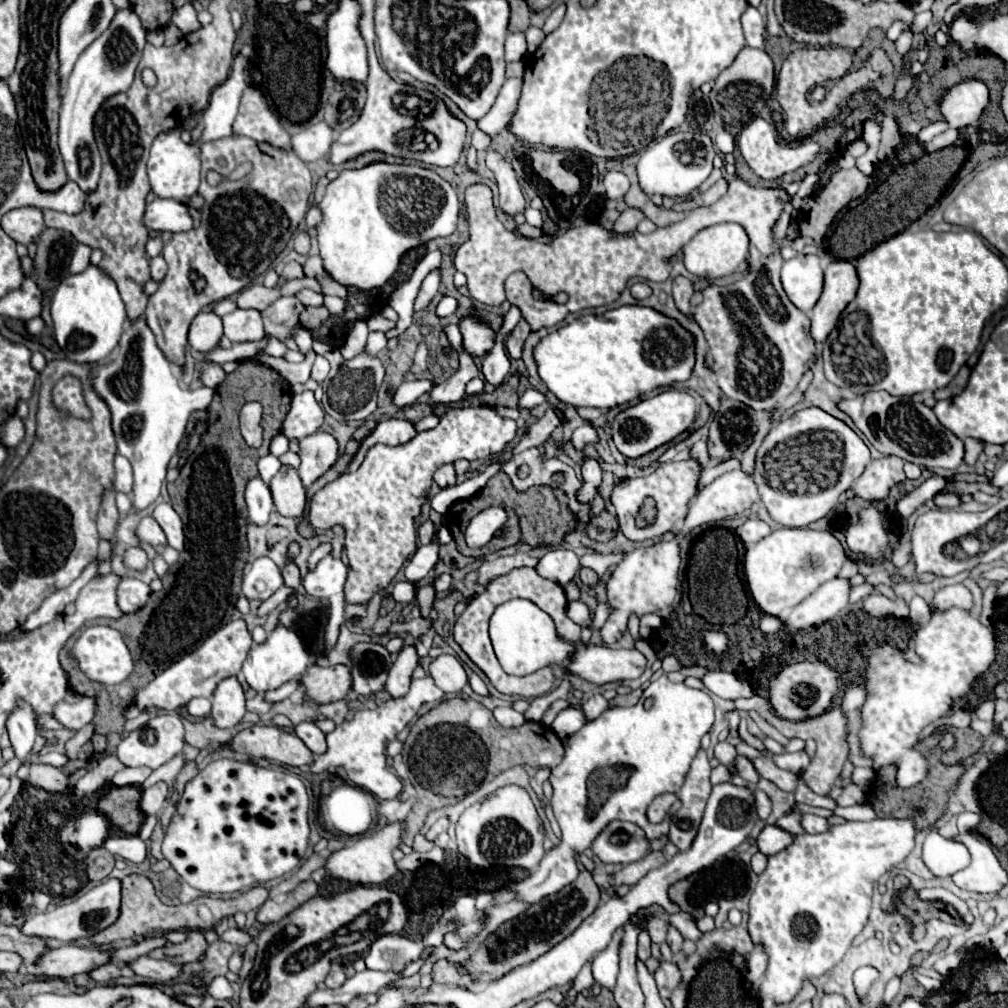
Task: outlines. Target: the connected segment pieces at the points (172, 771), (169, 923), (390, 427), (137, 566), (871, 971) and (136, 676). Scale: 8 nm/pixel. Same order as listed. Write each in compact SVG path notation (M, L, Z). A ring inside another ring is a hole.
M182 754L174 756L170 762L166 762L166 764L160 766L160 768L156 768L156 770L144 780L144 788L152 786L152 784L156 784L156 782L160 782L160 780L164 780L166 784L172 784L174 778L176 778L176 774L178 774L178 770L182 768L182 764L184 764Z
M130 874L122 880L122 908L120 908L120 918L106 930L98 932L96 936L90 938L90 942L96 944L108 944L108 942L116 942L116 940L126 940L126 938L138 938L144 936L146 930L208 930L214 928L218 924L218 920L222 920L222 916L232 916L232 910L238 910L238 902L232 900L218 900L218 898L198 898L190 904L182 904L182 906L166 906L158 900L158 896L154 894L154 886L152 882L142 876L142 874Z
M380 416L374 430L360 442L360 448L352 456L348 470L356 470L362 464L370 446L374 446L378 442L388 444L388 446L396 446L396 444L408 442L412 436L416 436L416 432L408 420L400 420L400 418L392 418L392 416Z
M130 548L126 554L124 554L124 562L128 568L134 568L134 570L144 570L148 558L146 558L146 552L142 548Z
M862 966L862 968L858 968L854 972L854 978L852 978L854 980L854 988L856 988L856 994L860 996L862 1004L866 1002L866 994L868 994L870 986L878 980L878 976L880 976L880 972L876 968L872 968L872 966Z
M244 360L238 364L238 368L226 376L226 380L216 388L214 400L208 406L208 418L206 418L206 432L200 436L200 444L196 446L194 454L186 460L186 464L182 466L178 478L174 484L168 486L168 494L172 496L172 508L178 512L178 516L182 518L184 524L184 536L186 536L186 544L184 550L180 552L178 562L170 564L168 572L160 578L164 588L160 592L152 592L152 596L148 598L148 602L144 604L144 608L132 612L132 614L124 614L120 620L116 620L116 630L124 636L124 642L128 644L132 658L134 658L134 672L132 676L128 676L128 680L124 680L118 686L104 686L104 684L96 684L92 680L88 680L80 668L74 664L74 660L68 656L70 648L62 648L60 652L60 664L68 674L68 688L80 696L92 696L96 700L96 714L92 718L94 724L94 732L108 736L110 732L116 732L118 736L122 736L124 732L124 710L132 704L134 694L140 686L146 686L158 672L160 668L166 666L168 660L176 662L182 656L190 654L192 650L196 650L212 632L216 632L216 628L222 628L226 622L230 622L230 616L236 608L236 600L240 594L240 584L242 584L242 570L246 564L246 556L248 556L248 544L246 544L246 502L244 502L244 488L246 482L258 474L256 462L268 454L268 446L270 440L280 434L282 422L290 410L290 400L292 400L292 390L290 384L272 368L260 364L260 362L250 362ZM250 400L258 400L264 406L264 414L262 414L262 428L264 428L264 442L258 450L248 448L244 438L240 436L240 428L238 428L238 412L242 408L244 402Z

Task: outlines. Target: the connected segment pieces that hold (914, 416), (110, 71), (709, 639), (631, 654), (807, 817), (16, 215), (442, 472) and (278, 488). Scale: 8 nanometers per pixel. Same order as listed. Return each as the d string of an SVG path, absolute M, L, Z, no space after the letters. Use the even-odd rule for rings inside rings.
M868 392L848 400L840 400L838 408L846 412L856 428L870 440L870 444L884 456L898 456L924 468L956 468L964 460L964 442L940 426L932 408L914 402L910 396L890 396L888 392Z
M130 8L118 10L108 30L84 50L84 54L78 58L74 66L74 72L68 78L68 86L62 94L62 108L60 108L60 152L66 164L68 180L76 182L84 194L96 192L102 170L102 160L92 134L94 114L98 112L100 104L106 98L118 92L126 92L130 88L144 44L146 44L146 30L140 18L136 16L136 12Z
M708 630L704 632L704 648L724 648L728 650L728 636L720 630Z
M524 598L508 600L494 610L490 618L490 640L500 666L504 668L504 672L512 676L528 676L540 668L558 666L566 670L570 676L578 676L590 684L606 684L624 678L638 678L646 668L646 658L634 648L614 650L604 644L564 640L558 634L554 620L534 602Z
M804 814L802 820L800 820L802 828L808 832L808 834L816 834L816 832L826 832L830 826L826 822L826 818L822 816L816 816L816 814Z
M22 206L6 212L2 216L2 230L20 244L34 242L40 232L44 230L44 218L42 210L34 206Z
M446 464L446 466L440 466L434 474L434 480L440 488L448 488L448 486L454 486L456 484L456 472L454 472L454 466L452 464Z
M282 466L270 482L270 492L276 510L288 518L302 518L306 508L306 490L294 468Z

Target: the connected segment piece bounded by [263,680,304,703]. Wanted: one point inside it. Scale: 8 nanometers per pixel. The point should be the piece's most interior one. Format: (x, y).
(287, 689)

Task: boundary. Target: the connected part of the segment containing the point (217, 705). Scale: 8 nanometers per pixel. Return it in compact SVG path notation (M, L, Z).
M234 676L222 680L212 696L210 718L212 718L214 726L216 728L236 726L242 720L242 716L246 714L244 702L246 702L246 698L244 698L244 690L242 690L240 682Z

